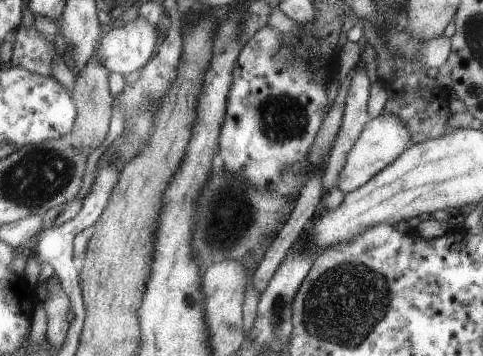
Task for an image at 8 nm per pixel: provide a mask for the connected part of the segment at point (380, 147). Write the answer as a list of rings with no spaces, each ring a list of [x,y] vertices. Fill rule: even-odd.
[[[383,110],[364,126],[360,137],[348,152],[346,165],[341,169],[337,188],[342,190],[344,195],[360,189],[410,148],[412,136],[411,130],[402,119],[392,111]]]

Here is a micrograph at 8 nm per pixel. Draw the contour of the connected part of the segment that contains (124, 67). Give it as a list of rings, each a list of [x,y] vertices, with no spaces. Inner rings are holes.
[[[137,16],[107,33],[98,54],[108,70],[125,75],[142,68],[152,56],[156,44],[156,25],[152,26],[148,20]]]

